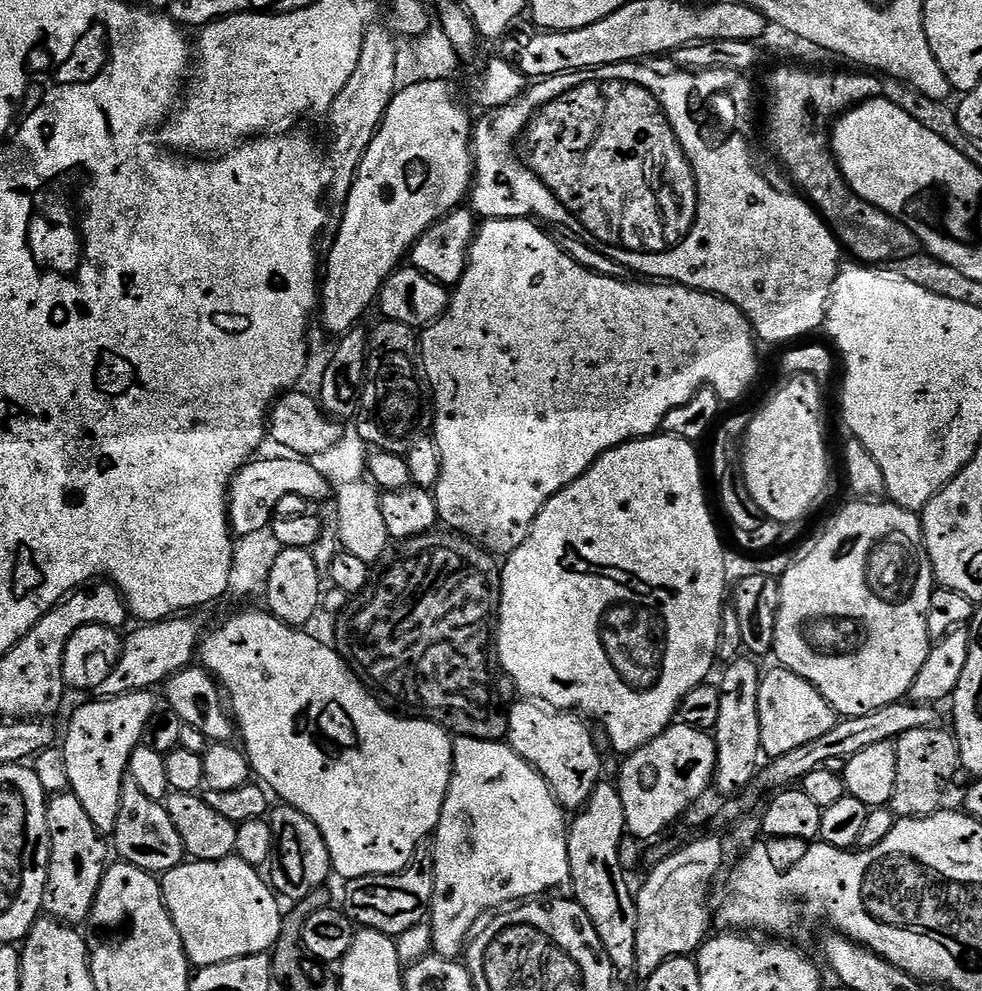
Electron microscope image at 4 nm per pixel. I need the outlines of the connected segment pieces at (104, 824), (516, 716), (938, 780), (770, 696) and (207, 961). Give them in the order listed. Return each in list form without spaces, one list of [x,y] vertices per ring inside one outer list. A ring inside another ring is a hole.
[[[151,691],[127,692],[121,696],[95,698],[84,704],[72,716],[68,733],[63,733],[62,747],[66,758],[66,774],[70,774],[70,791],[82,802],[90,822],[101,834],[116,831],[120,796],[130,762],[130,754],[144,738],[146,722],[158,711]]]
[[[531,698],[521,701],[521,704],[514,705],[506,712],[508,747],[513,748],[530,767],[536,768],[538,774],[542,774],[561,808],[583,808],[590,794],[602,780],[600,752],[596,749],[596,740],[592,737],[591,730],[583,724],[585,721],[579,715],[571,711],[549,708],[547,704]]]
[[[933,726],[906,730],[895,740],[898,754],[898,775],[894,777],[894,794],[890,805],[896,818],[913,820],[926,818],[941,811],[940,799],[944,796],[944,787],[961,771],[960,751],[955,735],[947,727]]]
[[[779,666],[773,667],[773,672],[765,671],[760,678],[760,689],[758,690],[758,718],[760,719],[760,746],[763,755],[768,758],[789,754],[807,743],[814,742],[816,738],[830,732],[838,721],[838,714],[822,698],[822,694],[806,678],[794,674],[789,668]]]
[[[235,854],[224,860],[185,862],[163,873],[164,904],[193,965],[205,968],[275,948],[282,923],[281,901],[260,875]]]

